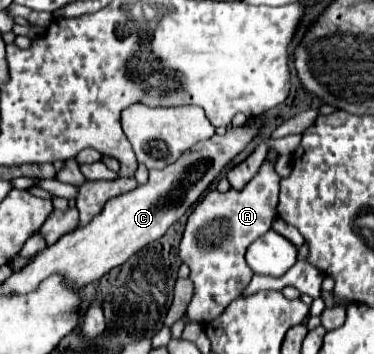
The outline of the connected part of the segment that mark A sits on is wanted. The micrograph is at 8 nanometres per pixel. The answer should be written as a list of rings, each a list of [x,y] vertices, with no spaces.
[[[266,158],[260,172],[240,192],[208,192],[188,218],[184,238],[180,242],[180,258],[192,270],[190,280],[194,282],[194,296],[188,304],[188,318],[198,324],[218,318],[230,302],[242,296],[254,276],[244,254],[256,238],[270,230],[272,220],[276,218],[280,176],[274,170],[274,162],[276,158]]]

